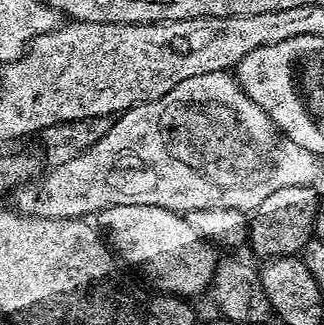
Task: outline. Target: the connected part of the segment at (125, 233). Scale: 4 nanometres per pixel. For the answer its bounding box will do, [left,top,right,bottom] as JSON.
[96,206,220,298]

